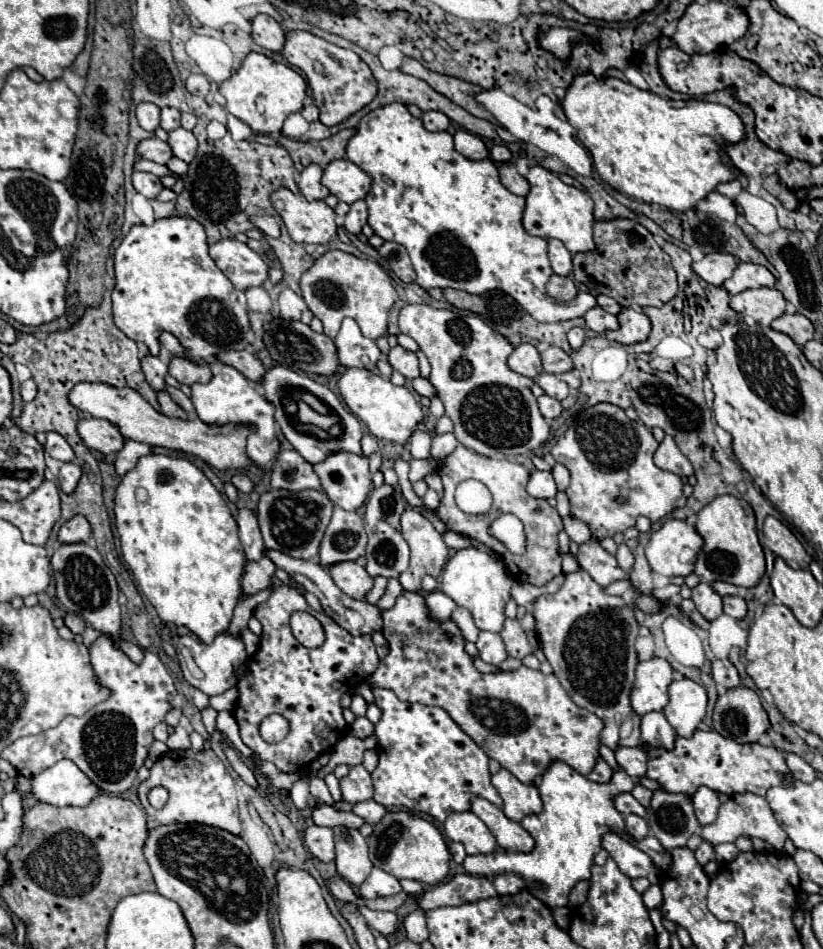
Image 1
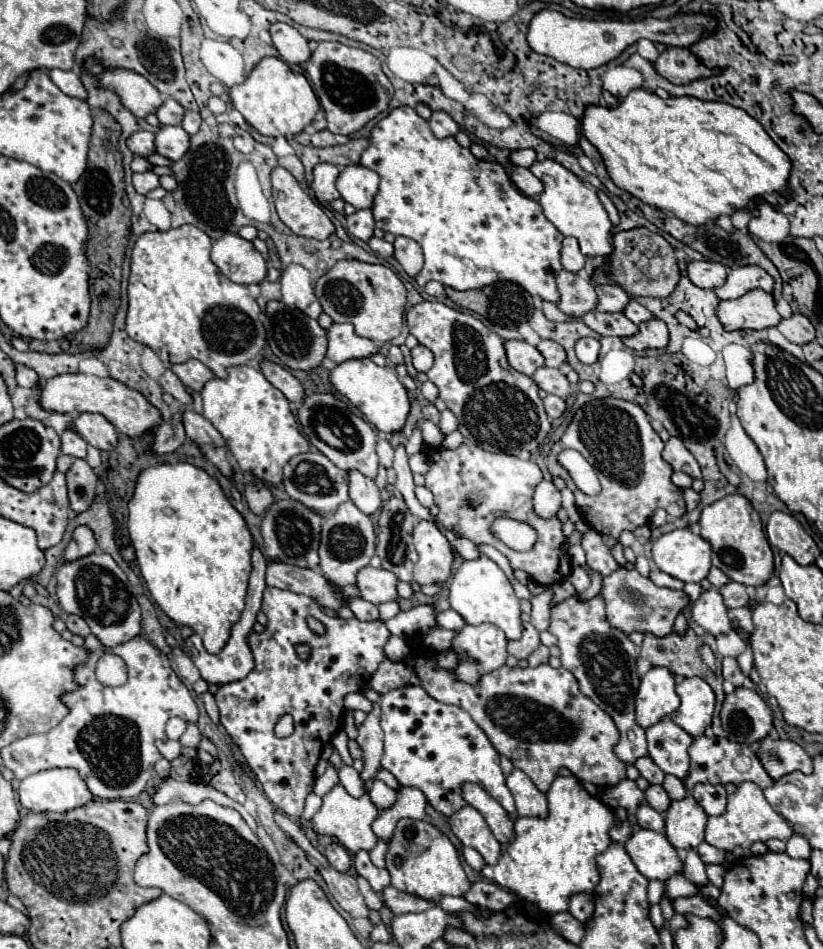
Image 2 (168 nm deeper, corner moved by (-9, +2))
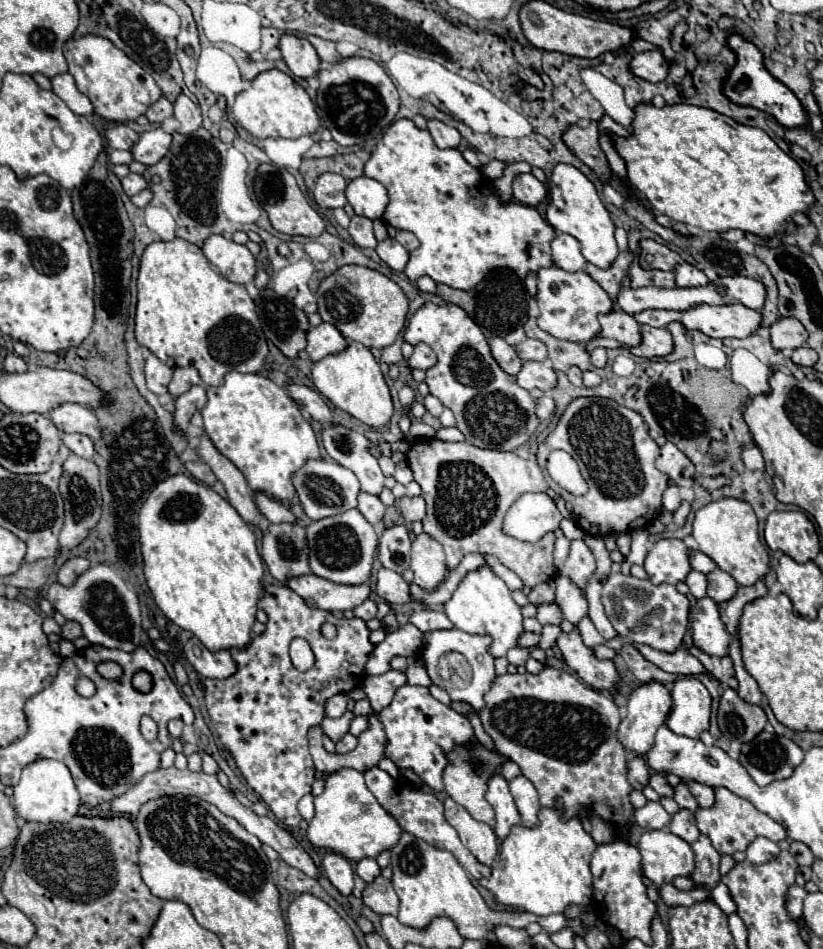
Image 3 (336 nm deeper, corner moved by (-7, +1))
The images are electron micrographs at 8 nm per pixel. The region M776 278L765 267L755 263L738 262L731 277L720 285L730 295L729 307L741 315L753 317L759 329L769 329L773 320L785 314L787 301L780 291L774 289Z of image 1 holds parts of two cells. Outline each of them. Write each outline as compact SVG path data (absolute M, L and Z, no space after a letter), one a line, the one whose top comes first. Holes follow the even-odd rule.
M738 262L731 277L720 285L730 296L737 295L747 289L770 287L774 288L776 278L765 267L755 263Z
M759 287L741 291L729 298L729 307L741 315L753 317L759 329L769 329L773 320L785 314L787 301L780 291Z

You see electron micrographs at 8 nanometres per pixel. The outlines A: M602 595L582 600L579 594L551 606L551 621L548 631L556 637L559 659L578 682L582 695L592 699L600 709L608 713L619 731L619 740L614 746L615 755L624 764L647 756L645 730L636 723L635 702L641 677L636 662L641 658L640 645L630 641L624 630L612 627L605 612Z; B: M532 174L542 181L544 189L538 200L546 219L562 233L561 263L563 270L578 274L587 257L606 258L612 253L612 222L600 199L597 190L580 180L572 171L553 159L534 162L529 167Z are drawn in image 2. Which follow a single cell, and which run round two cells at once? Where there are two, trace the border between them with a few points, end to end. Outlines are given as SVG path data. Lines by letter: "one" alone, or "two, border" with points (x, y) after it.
A: one
B: two, border (563, 236), (572, 236), (577, 241), (580, 251), (586, 257)

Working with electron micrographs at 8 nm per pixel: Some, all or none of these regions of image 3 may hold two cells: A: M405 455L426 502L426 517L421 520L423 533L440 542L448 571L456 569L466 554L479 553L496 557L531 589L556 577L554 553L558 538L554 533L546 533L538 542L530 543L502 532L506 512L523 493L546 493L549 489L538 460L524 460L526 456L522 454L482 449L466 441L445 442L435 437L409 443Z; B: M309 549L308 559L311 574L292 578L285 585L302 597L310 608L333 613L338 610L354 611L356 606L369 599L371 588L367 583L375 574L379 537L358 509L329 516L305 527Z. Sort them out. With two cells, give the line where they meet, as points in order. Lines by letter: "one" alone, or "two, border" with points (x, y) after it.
A: one
B: two, border (311, 574), (325, 577), (336, 583), (351, 585), (366, 583)

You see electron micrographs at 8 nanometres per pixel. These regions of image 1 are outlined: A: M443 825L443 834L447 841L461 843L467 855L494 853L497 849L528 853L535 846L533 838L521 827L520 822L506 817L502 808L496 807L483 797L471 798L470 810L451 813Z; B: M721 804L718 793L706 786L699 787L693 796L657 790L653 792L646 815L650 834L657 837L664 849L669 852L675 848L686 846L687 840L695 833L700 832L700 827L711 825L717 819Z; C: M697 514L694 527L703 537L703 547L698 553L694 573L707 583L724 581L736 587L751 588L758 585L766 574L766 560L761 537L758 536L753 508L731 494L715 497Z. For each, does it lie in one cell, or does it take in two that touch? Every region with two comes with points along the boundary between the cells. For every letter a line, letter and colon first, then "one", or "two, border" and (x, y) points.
A: two, border (469, 810), (487, 827), (495, 839), (498, 848)
B: two, border (691, 796), (694, 815), (701, 826)
C: one

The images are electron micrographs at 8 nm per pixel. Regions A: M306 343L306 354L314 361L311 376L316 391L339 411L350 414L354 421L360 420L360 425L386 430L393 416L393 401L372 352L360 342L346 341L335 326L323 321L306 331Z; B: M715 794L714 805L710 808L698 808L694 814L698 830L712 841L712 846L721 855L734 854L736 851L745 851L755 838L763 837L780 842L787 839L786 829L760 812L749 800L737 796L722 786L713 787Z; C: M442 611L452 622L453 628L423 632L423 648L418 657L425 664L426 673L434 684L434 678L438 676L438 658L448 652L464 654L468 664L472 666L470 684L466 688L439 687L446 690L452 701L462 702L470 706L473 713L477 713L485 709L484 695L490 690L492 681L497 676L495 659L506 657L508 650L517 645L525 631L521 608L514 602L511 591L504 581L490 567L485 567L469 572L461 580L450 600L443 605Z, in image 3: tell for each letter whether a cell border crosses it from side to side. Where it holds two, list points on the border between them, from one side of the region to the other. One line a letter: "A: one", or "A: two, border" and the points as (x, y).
A: two, border (347, 341), (342, 350), (324, 355), (314, 362)
B: one
C: two, border (453, 627), (455, 626), (468, 633), (488, 636), (490, 643), (487, 651), (494, 659)

